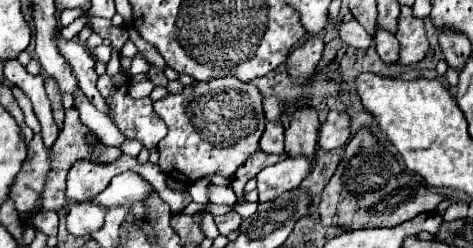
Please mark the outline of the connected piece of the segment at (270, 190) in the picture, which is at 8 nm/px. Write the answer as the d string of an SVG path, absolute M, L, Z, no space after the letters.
M307 156L287 158L279 164L267 166L257 174L259 202L275 200L279 194L299 188L301 182L311 174L313 166L315 166L315 158L307 158Z

